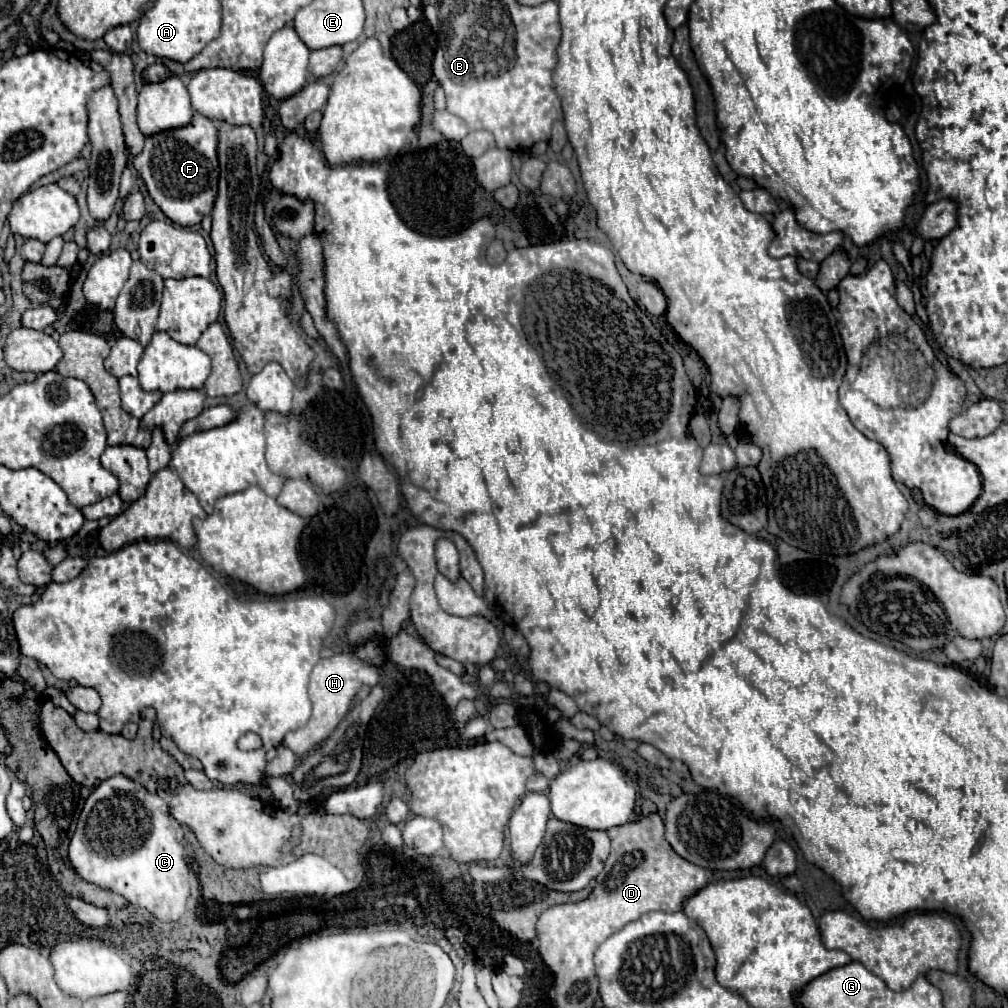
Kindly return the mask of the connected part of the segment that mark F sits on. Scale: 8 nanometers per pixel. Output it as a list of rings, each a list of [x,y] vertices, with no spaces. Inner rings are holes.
[[[195,112],[189,126],[149,136],[143,152],[133,158],[133,166],[145,180],[155,204],[179,226],[197,226],[203,216],[213,210],[219,180],[217,142],[219,136],[215,122]]]

